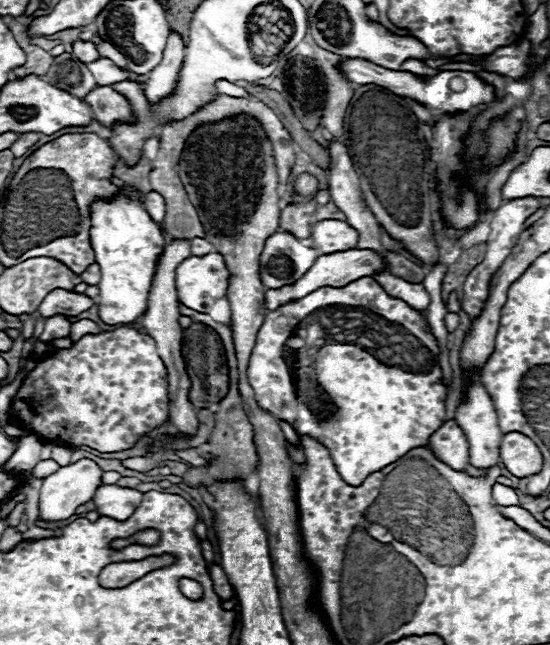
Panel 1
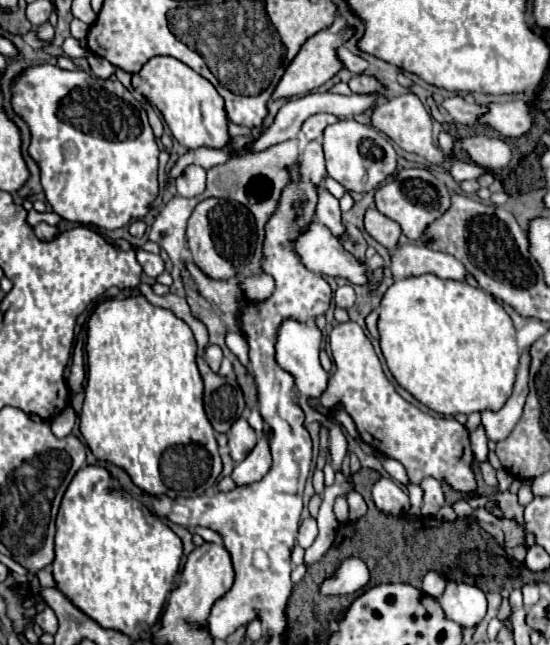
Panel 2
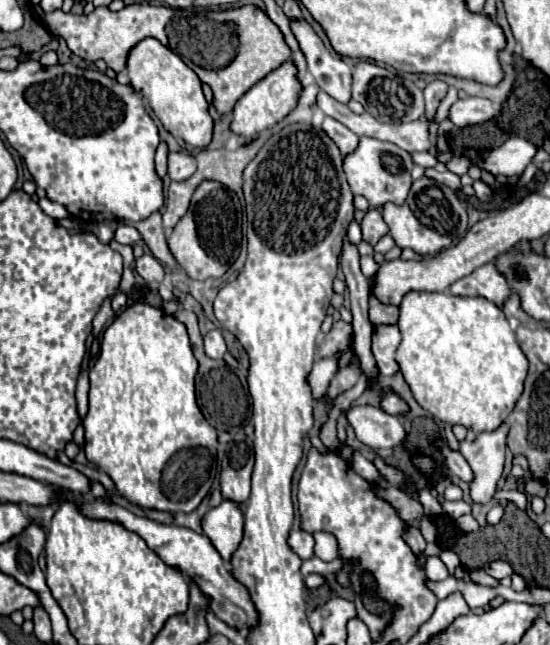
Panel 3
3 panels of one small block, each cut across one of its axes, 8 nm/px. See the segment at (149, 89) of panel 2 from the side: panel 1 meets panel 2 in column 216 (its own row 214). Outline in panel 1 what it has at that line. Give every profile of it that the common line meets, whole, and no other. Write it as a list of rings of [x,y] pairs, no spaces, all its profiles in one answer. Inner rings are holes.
[[[130,188],[130,200],[120,196],[114,202],[96,202],[92,212],[94,228],[90,228],[90,242],[94,244],[94,256],[100,264],[100,294],[98,314],[104,324],[132,324],[146,312],[148,294],[158,268],[160,254],[166,240],[158,224],[148,216],[140,204],[140,196]]]

